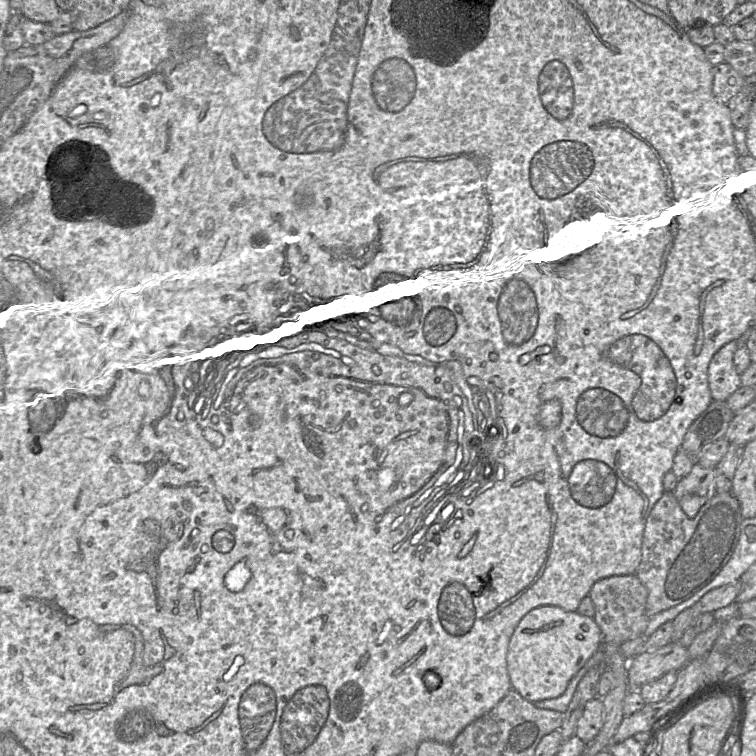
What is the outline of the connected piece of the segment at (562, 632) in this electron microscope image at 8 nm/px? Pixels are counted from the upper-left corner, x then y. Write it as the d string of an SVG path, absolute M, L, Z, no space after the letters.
M558 606L532 609L520 620L509 641L506 662L512 689L531 703L557 698L602 645L601 629L592 617Z

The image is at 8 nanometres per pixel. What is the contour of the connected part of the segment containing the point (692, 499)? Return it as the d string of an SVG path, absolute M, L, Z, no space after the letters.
M695 463L691 472L680 480L672 492L684 513L693 518L716 494L715 470Z

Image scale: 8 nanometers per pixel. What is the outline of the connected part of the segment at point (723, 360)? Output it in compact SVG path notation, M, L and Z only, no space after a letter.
M745 334L722 346L708 367L708 382L712 400L726 401L741 385L741 375L735 369L734 353L745 343Z

